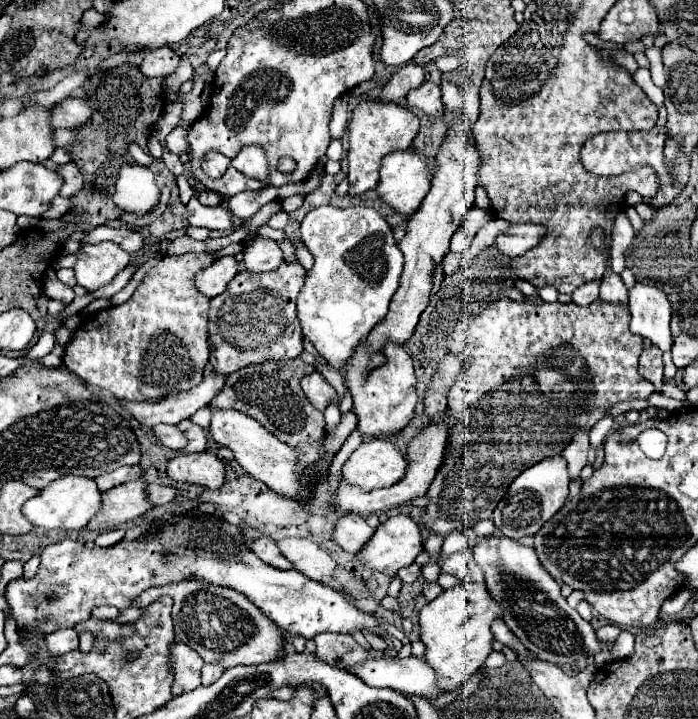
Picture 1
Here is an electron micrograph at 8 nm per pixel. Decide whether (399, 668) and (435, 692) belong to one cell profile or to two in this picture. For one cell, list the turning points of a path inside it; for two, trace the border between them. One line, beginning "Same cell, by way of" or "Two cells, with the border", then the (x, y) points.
Same cell, by way of (417, 678)

